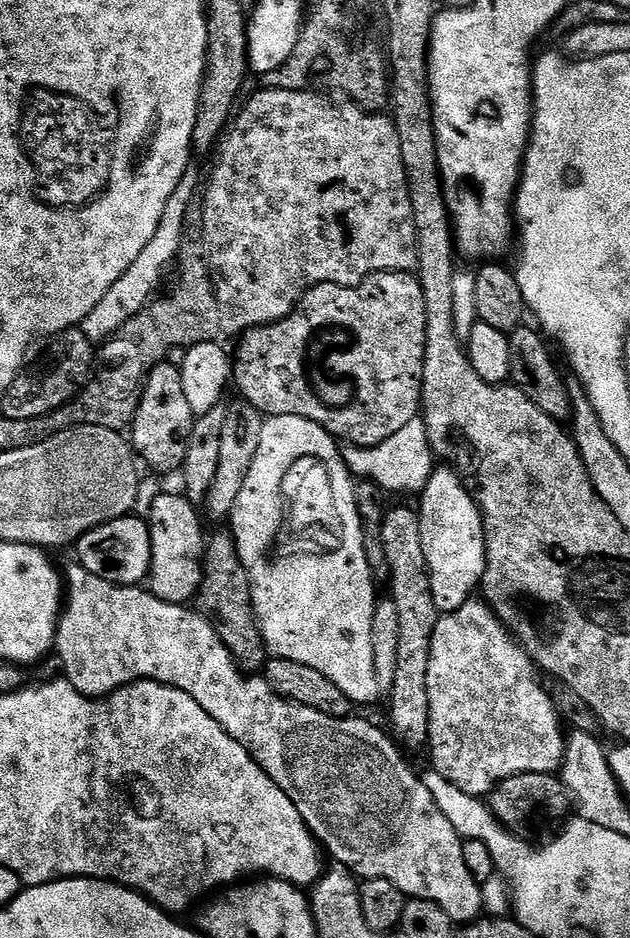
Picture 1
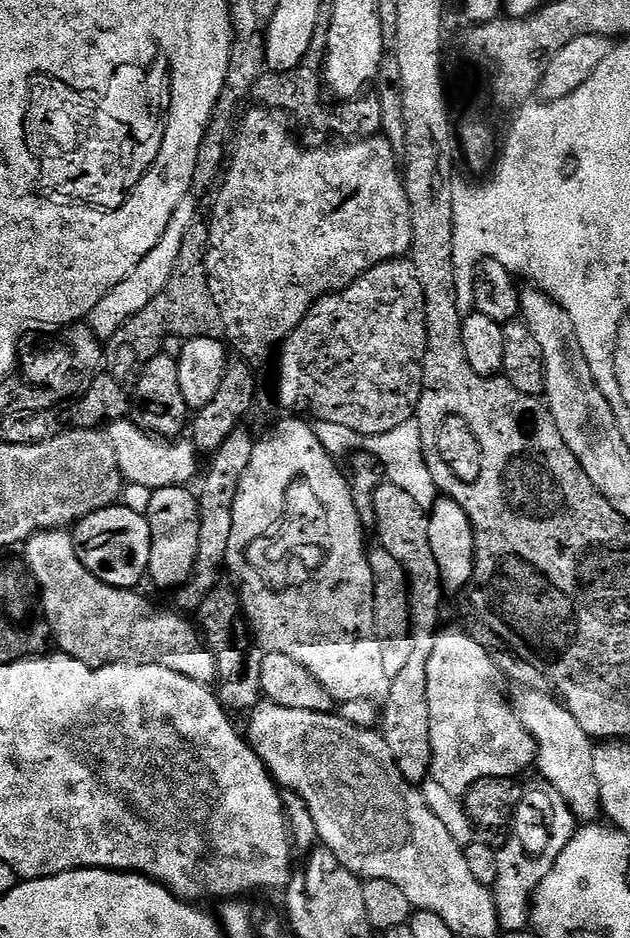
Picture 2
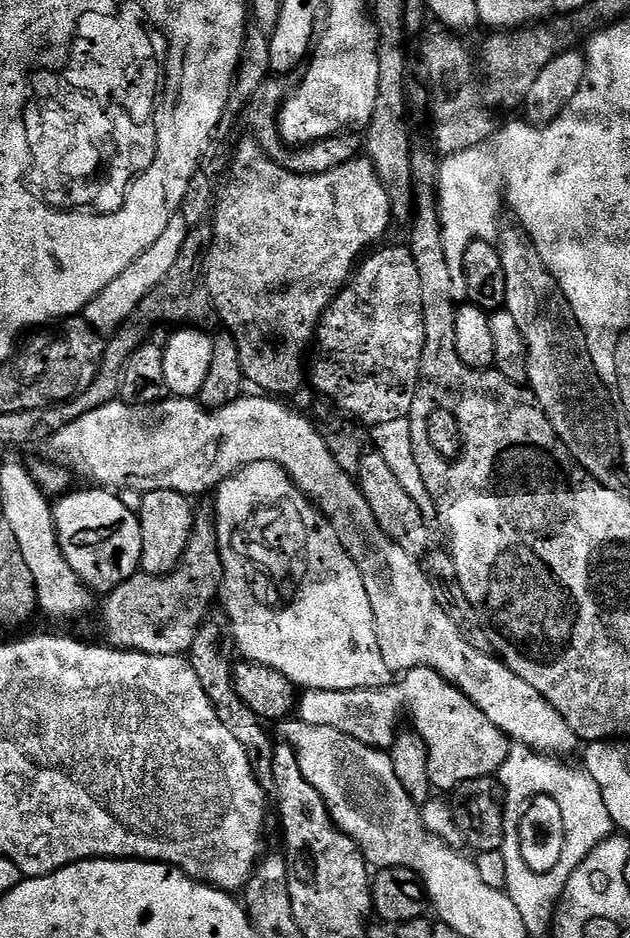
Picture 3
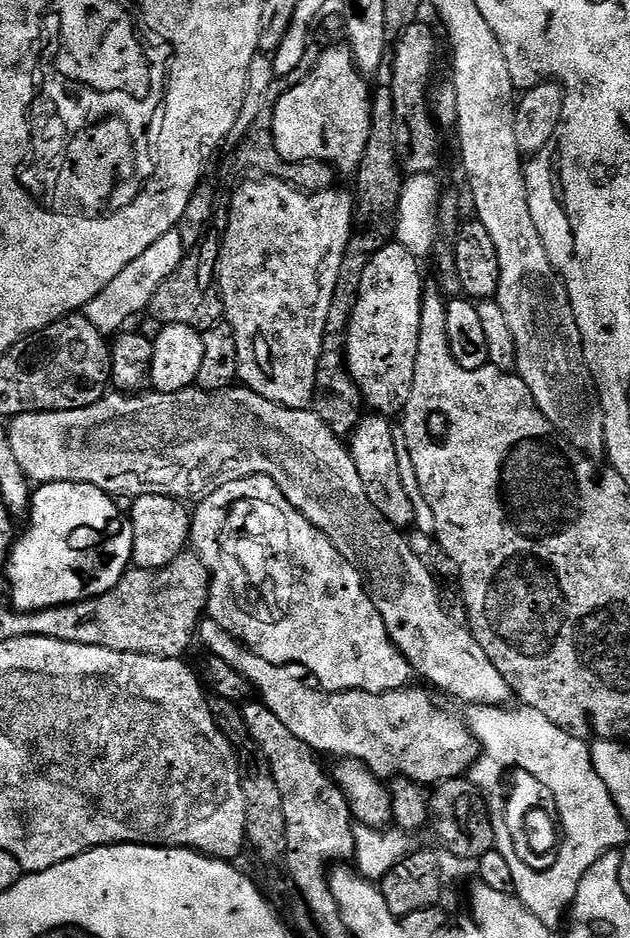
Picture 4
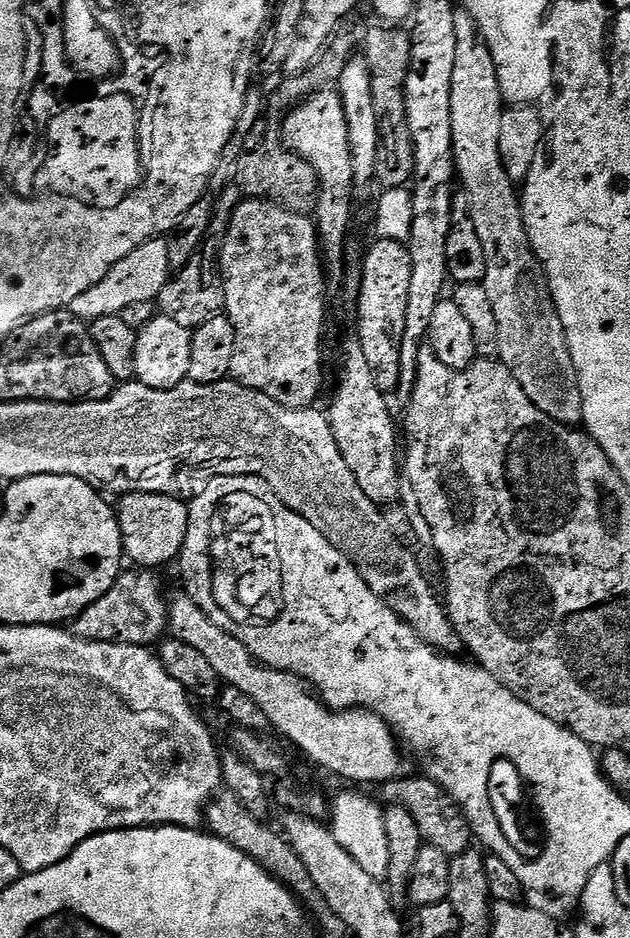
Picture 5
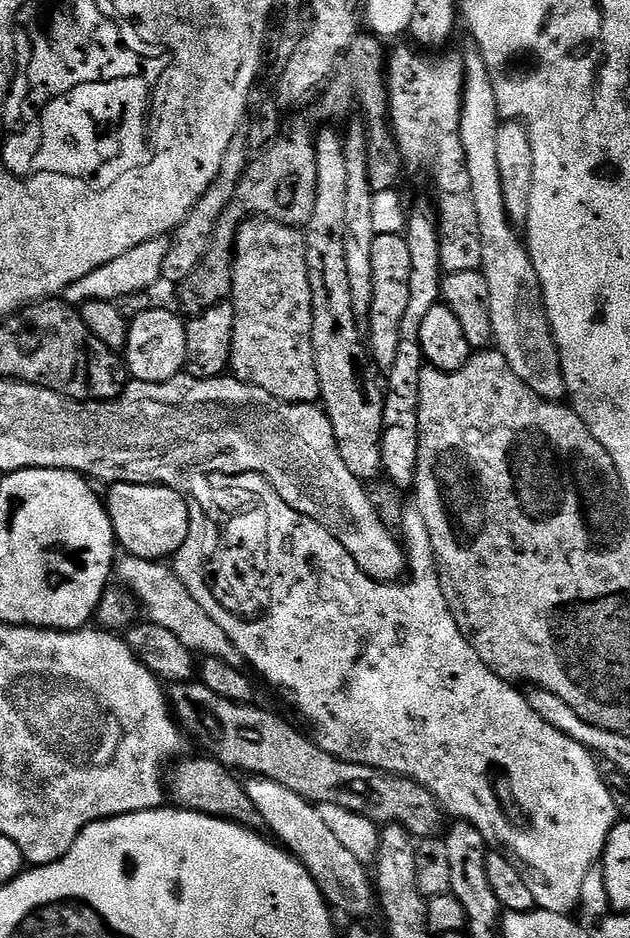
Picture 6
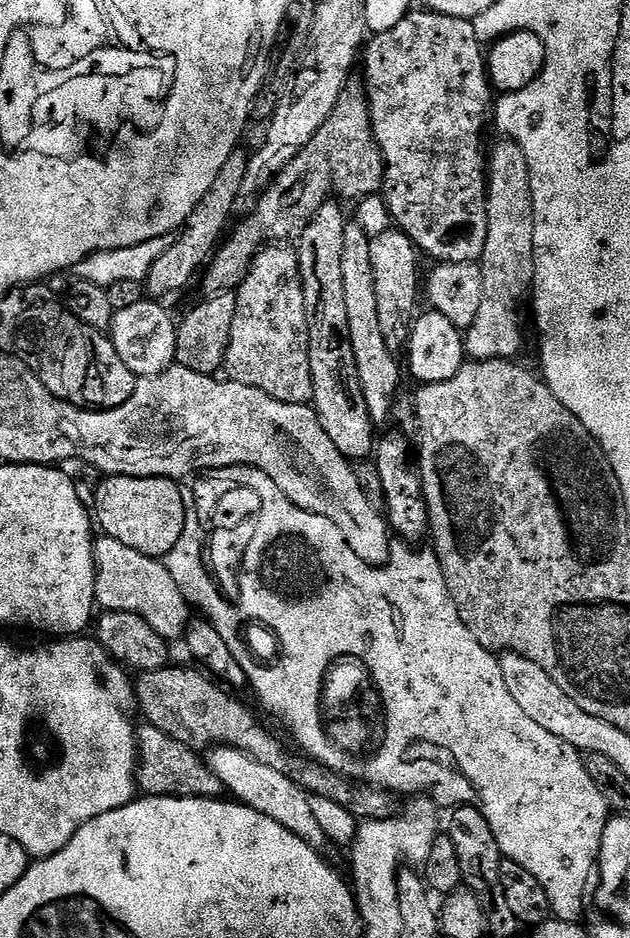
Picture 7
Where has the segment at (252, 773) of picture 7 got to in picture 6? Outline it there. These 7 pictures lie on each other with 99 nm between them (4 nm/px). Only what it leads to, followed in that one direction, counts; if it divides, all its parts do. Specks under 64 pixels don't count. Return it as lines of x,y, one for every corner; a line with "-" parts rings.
252,778
249,781
246,787
250,802
258,806
258,814
262,814
267,831
272,831
277,836
273,837
306,866
333,909
341,908
352,916
364,916
372,907
377,907
378,896
369,869
338,842
333,831
323,822
321,809
317,805
303,800
294,794
294,790
286,790
286,786
273,780

